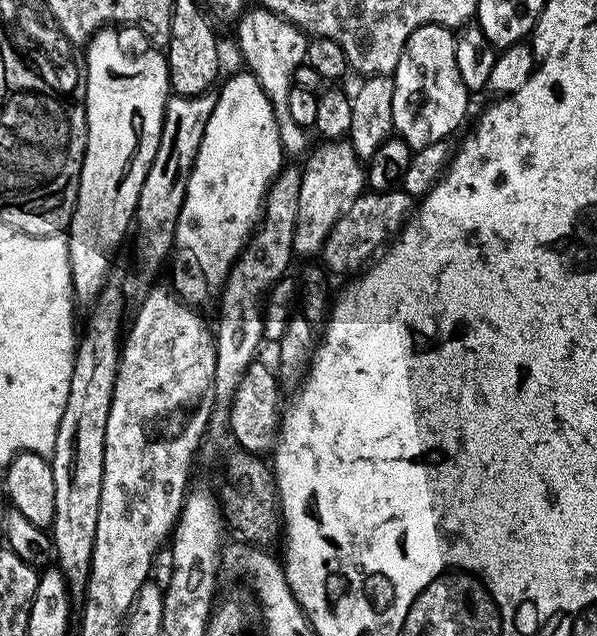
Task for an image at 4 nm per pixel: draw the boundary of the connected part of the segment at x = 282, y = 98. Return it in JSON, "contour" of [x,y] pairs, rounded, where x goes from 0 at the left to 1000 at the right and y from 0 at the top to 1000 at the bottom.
{"contour":[[[434,9],[417,11],[400,27],[399,36],[402,39],[395,44],[395,57],[402,61],[402,82],[409,86],[410,97],[415,99],[410,101],[414,112],[432,123],[432,129],[439,135],[446,154],[452,154],[456,171],[466,192],[466,211],[469,212],[471,230],[476,231],[477,241],[484,247],[496,245],[501,239],[511,237],[509,241],[514,241],[519,233],[519,225],[516,226],[518,209],[506,198],[499,198],[499,192],[492,192],[492,186],[486,186],[486,142],[492,137],[494,112],[511,99],[511,88],[519,64],[518,58],[504,44],[496,42],[494,38],[487,38],[486,33],[467,25],[464,19],[454,19],[451,13],[437,13]]]}

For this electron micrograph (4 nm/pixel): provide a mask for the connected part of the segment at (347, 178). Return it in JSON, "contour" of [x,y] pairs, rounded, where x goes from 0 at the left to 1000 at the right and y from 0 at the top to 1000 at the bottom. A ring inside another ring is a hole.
{"contour":[[[581,219],[543,220],[521,234],[516,255],[506,261],[499,299],[499,343],[492,355],[491,398],[523,403],[541,392],[556,357],[613,296],[613,264],[603,244]]]}

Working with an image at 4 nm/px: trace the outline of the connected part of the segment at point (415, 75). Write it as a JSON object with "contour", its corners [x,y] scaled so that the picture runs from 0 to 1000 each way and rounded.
{"contour":[[[739,38],[700,41],[693,53],[677,68],[670,96],[660,115],[660,160],[657,162],[657,200],[668,219],[678,220],[685,233],[705,236],[735,220],[750,220],[755,208],[777,189],[777,149],[781,140],[767,116],[764,96],[764,50],[742,44]]]}

